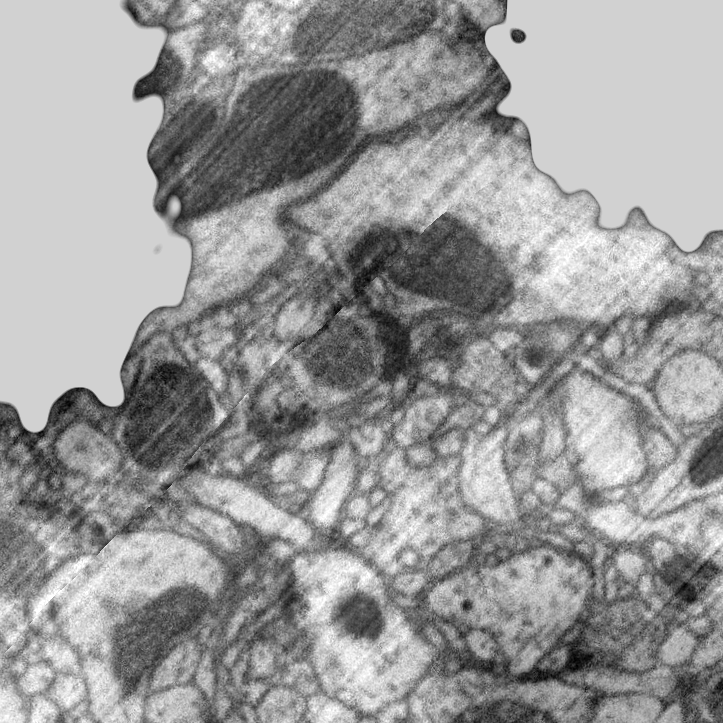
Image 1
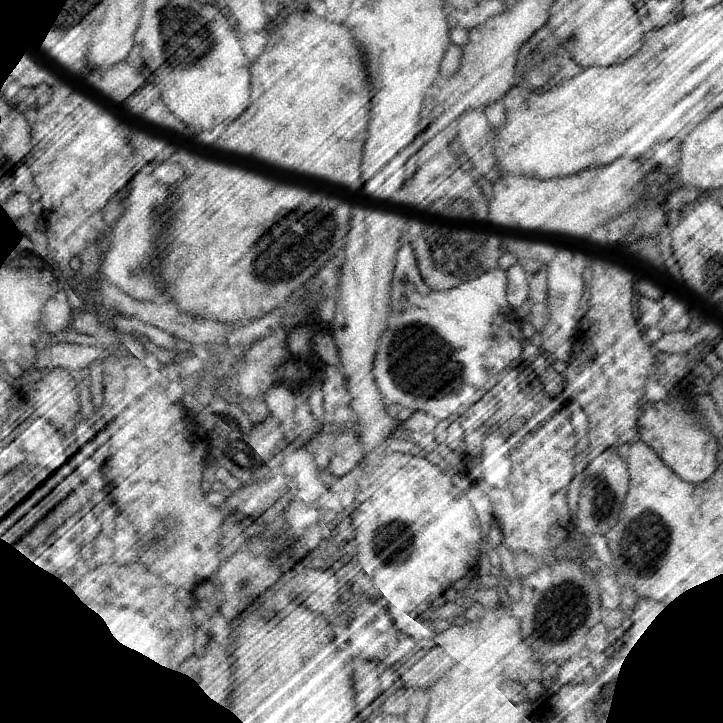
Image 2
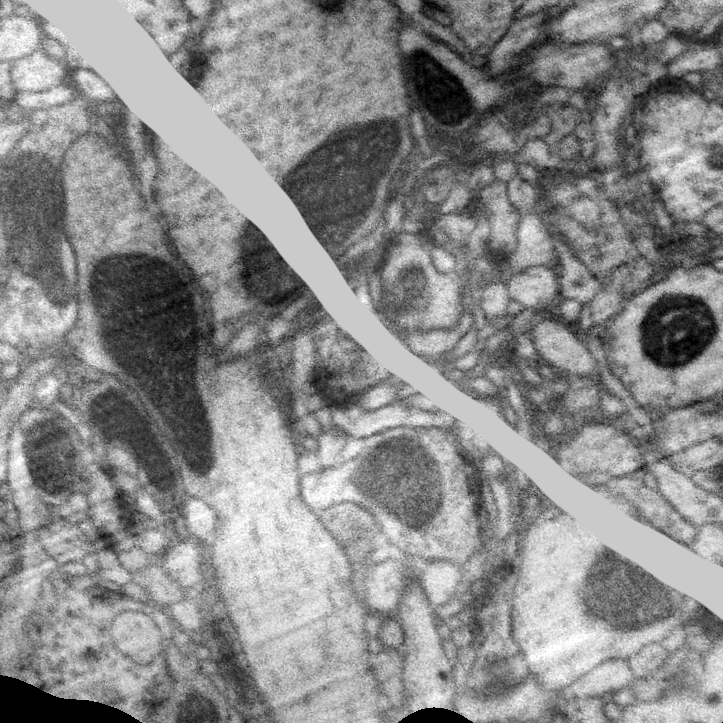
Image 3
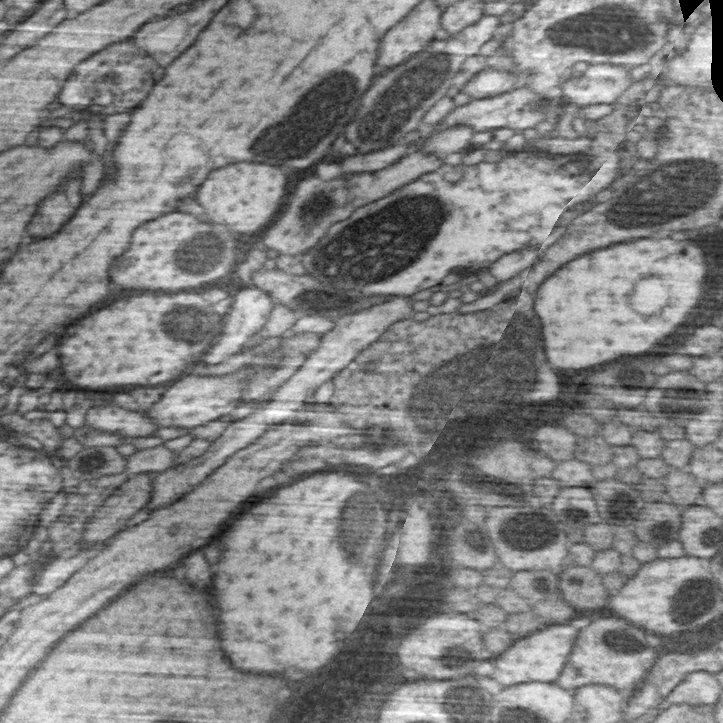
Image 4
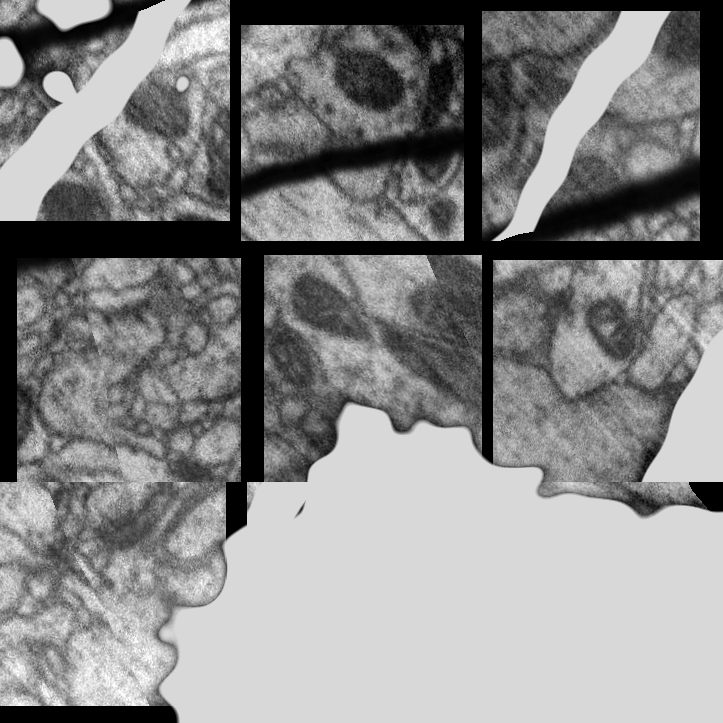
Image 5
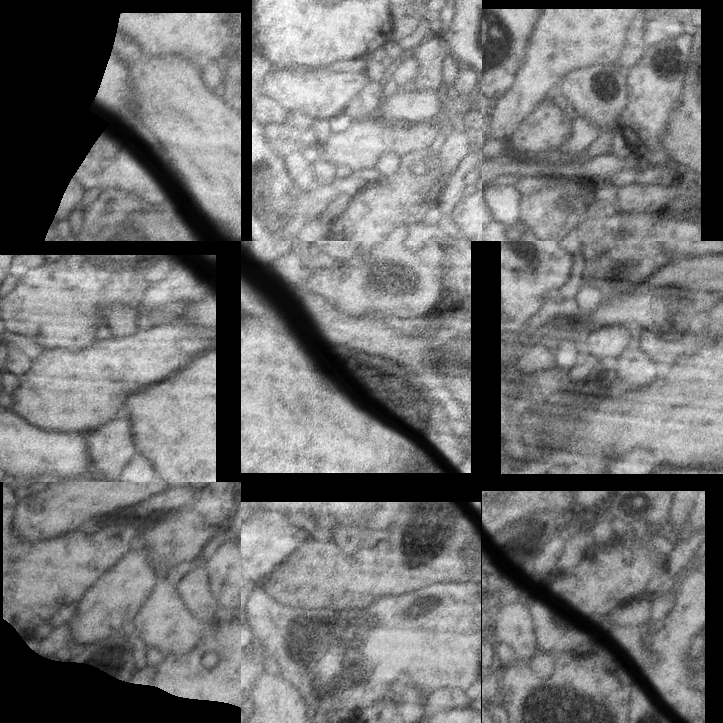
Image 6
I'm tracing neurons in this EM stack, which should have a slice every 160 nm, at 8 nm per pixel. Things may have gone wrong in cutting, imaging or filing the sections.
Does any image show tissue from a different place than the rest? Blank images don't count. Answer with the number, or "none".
4

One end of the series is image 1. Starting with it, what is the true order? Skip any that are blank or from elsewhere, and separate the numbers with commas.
1, 3, 6, 2, 5

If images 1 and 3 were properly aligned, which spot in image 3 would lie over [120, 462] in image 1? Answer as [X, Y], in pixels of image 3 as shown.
[435, 541]

